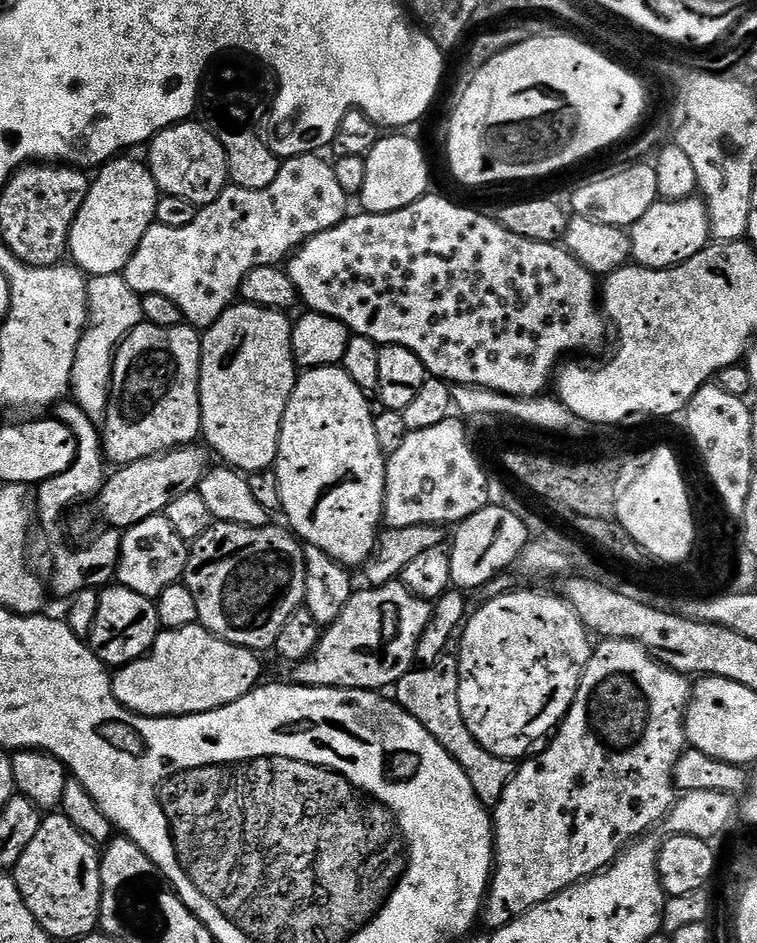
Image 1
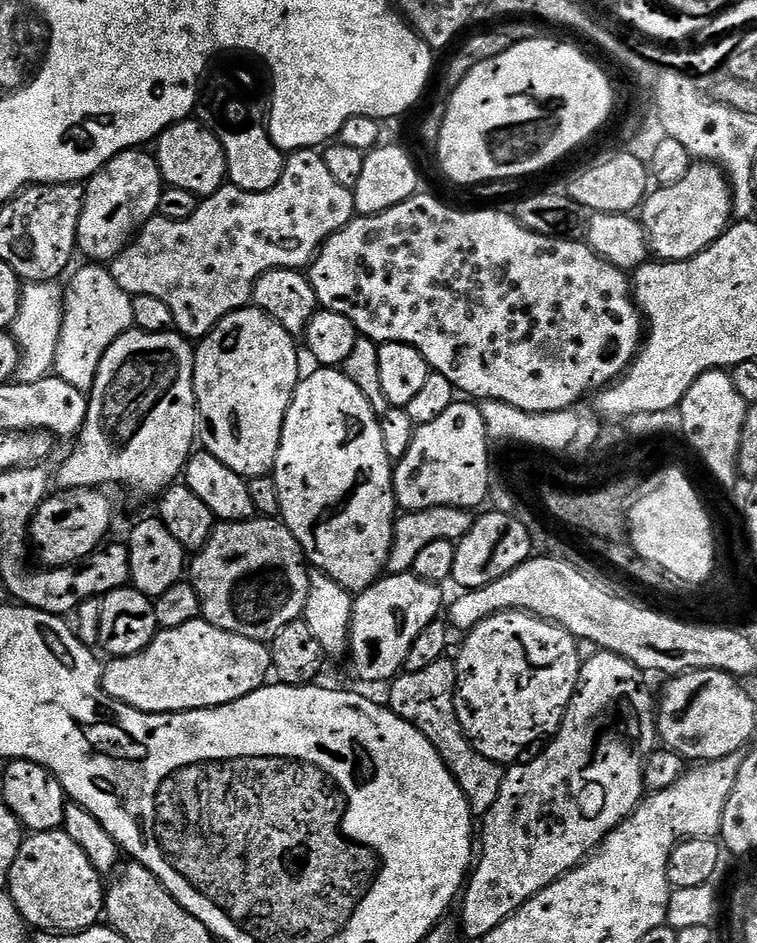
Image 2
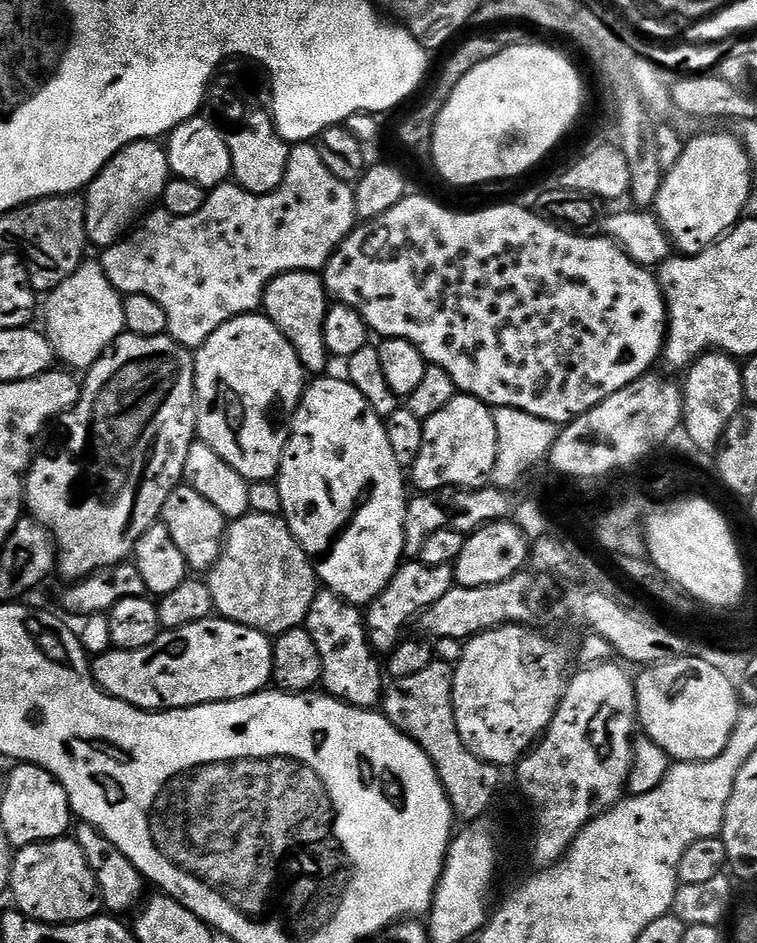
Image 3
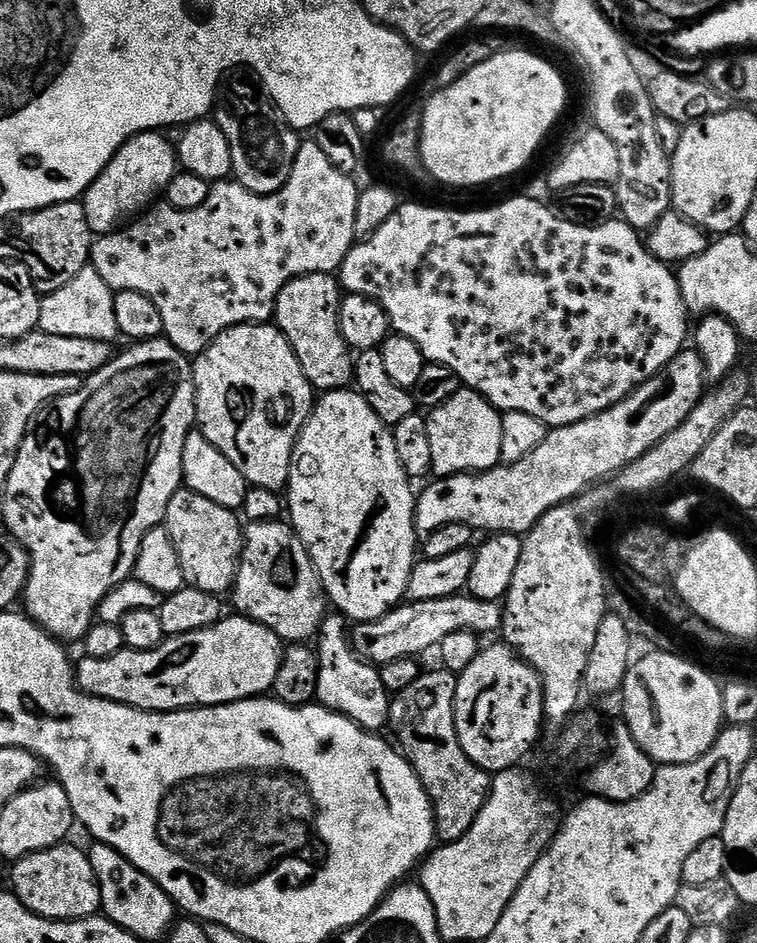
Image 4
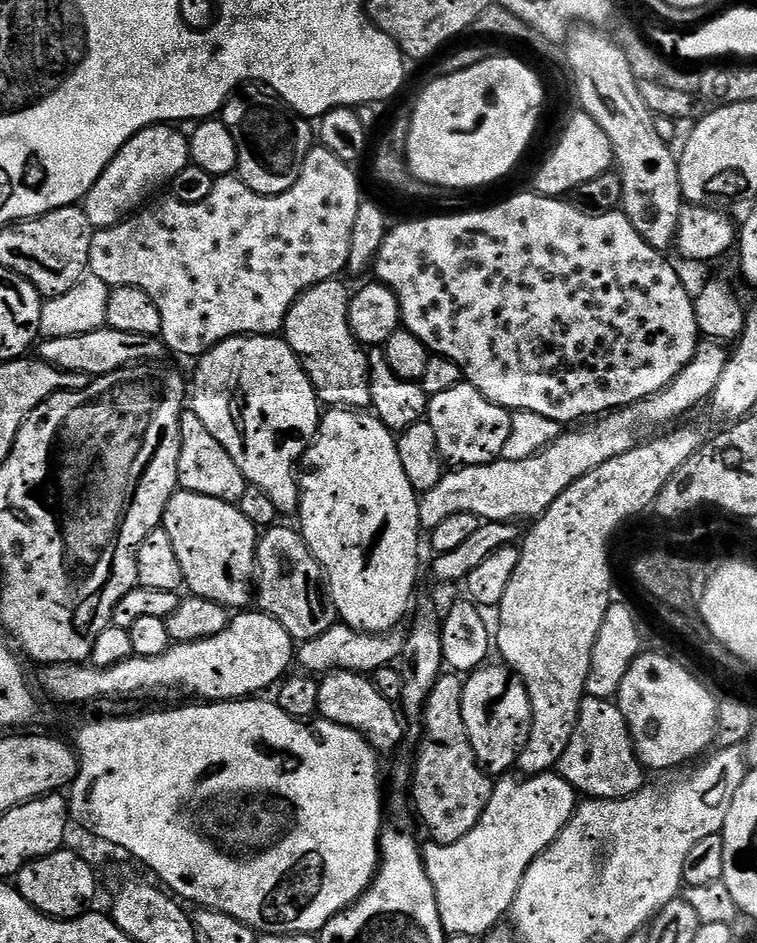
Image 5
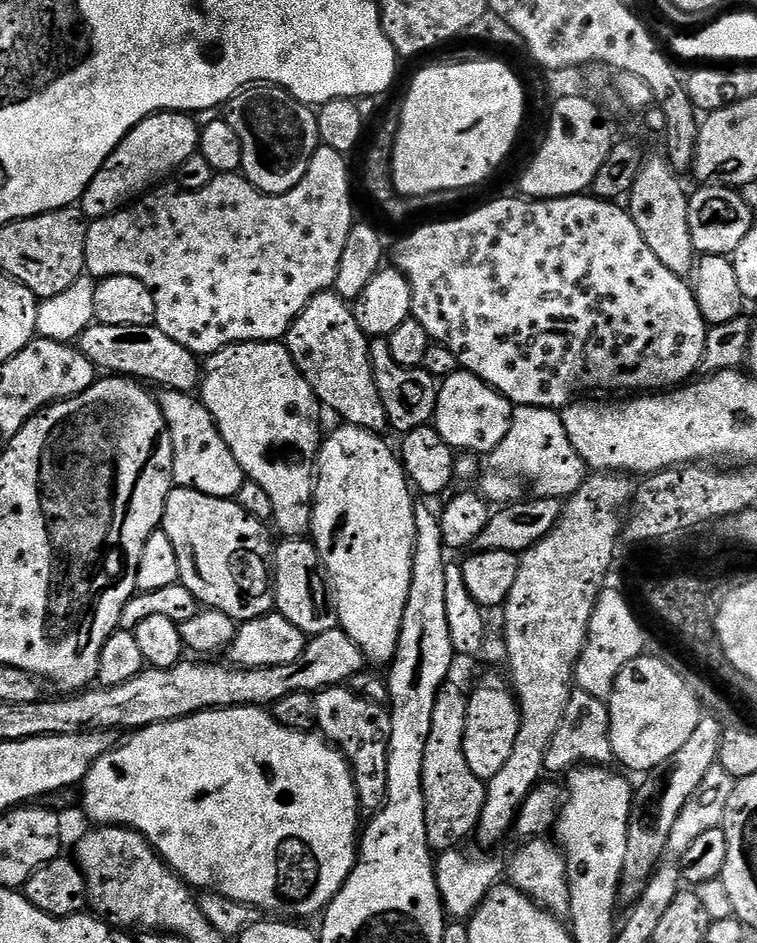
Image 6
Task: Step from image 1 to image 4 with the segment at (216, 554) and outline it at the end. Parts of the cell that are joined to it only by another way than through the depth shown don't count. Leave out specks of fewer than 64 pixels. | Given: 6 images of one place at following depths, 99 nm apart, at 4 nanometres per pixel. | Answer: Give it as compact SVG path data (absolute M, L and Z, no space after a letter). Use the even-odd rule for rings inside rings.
M271 520L270 522L249 523L244 528L244 553L236 571L236 582L230 589L232 604L237 613L274 630L284 642L308 642L319 633L320 624L329 615L330 605L324 594L324 587L312 564L306 546L296 537L291 523Z

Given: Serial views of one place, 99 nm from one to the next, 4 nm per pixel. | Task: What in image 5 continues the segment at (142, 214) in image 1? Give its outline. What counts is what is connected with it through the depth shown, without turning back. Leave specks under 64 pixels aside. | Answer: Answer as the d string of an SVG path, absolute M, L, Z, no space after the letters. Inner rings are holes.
M171 123L149 124L141 132L133 132L131 138L116 149L115 156L109 159L100 177L93 180L82 197L84 213L90 218L93 229L109 228L131 216L153 195L152 187L171 185L174 174L190 163L188 136L172 127Z

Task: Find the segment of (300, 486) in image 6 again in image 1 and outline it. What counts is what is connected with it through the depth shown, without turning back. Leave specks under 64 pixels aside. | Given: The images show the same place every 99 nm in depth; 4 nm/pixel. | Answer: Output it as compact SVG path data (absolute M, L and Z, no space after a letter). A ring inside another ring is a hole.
M236 302L232 307L227 308L203 333L200 342L200 431L202 440L213 453L217 452L221 456L223 463L229 468L236 469L241 474L249 472L267 472L276 463L278 454L278 442L280 441L280 431L282 430L282 418L286 414L286 406L292 397L292 391L298 379L298 369L296 359L292 356L292 326L293 321L287 320L283 311L275 308L266 308L263 304L254 304L251 302Z

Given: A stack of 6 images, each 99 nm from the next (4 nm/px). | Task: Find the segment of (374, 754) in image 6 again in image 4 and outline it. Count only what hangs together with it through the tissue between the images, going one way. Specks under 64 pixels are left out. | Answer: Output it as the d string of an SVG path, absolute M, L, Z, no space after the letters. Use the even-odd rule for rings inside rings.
M339 614L325 616L320 624L319 640L320 669L316 700L320 707L337 712L347 720L353 720L365 732L383 733L385 731L383 728L387 729L390 724L392 700L386 686L382 686L379 667L368 663L353 650L349 621Z

